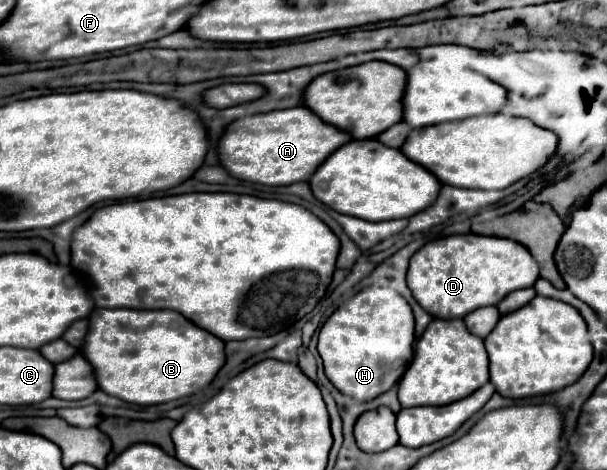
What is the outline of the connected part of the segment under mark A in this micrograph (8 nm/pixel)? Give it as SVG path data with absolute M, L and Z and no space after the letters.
M295 107L229 123L219 137L217 157L225 171L235 179L261 185L291 185L309 181L315 169L347 141L351 141L351 137L345 131L323 123L307 107Z

